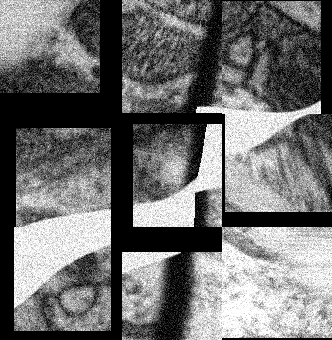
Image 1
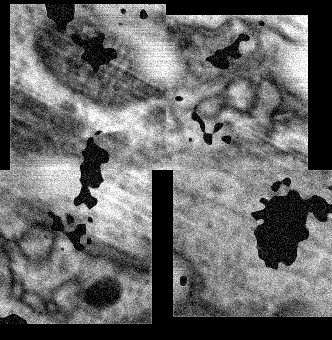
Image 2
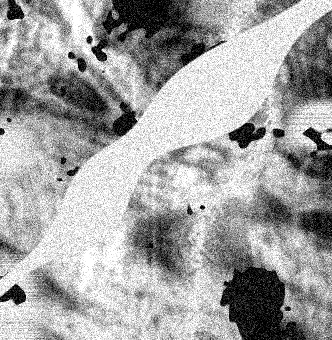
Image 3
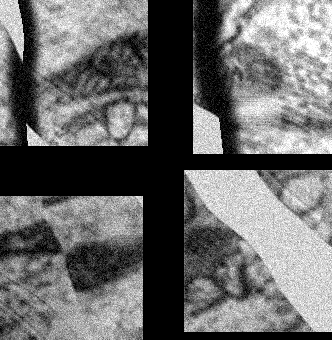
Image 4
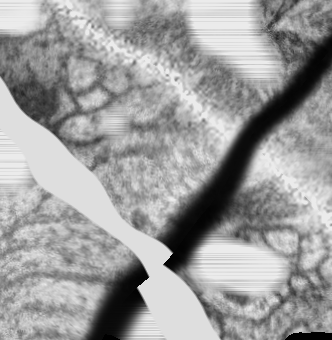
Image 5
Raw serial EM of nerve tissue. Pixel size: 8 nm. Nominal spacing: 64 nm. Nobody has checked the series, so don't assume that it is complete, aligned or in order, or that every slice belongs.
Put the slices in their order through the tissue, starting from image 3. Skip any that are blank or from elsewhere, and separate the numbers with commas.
3, 4, 5, 1, 2

